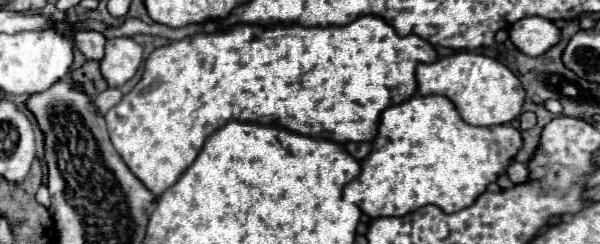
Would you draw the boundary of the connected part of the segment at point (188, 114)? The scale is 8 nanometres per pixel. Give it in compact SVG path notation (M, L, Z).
M361 16L347 26L231 26L213 34L195 34L151 52L141 82L105 114L111 142L123 162L155 194L163 194L179 172L195 160L205 140L231 118L287 128L297 134L325 138L339 144L371 142L377 136L381 112L415 96L413 70L421 62L435 62L435 48L415 36L399 36L379 16Z

